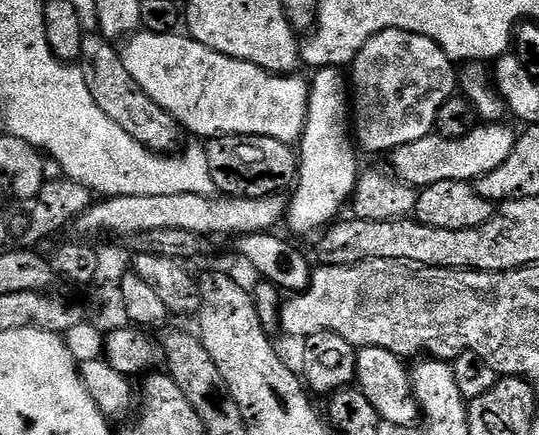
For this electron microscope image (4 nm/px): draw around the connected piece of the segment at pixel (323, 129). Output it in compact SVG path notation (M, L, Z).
M327 66L316 71L309 82L309 107L305 130L299 143L299 169L293 199L287 202L287 223L297 234L316 235L338 217L341 205L348 203L357 186L358 147L351 133L350 87L340 69Z

